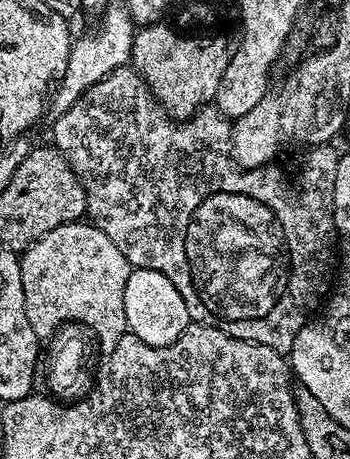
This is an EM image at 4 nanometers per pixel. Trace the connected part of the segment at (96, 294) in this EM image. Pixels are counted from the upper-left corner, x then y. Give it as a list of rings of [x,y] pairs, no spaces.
[[[77,222],[75,224],[63,224],[54,230],[50,230],[45,236],[39,236],[29,248],[24,249],[19,257],[20,273],[22,274],[22,294],[26,298],[26,318],[30,318],[30,326],[34,326],[34,334],[37,338],[45,338],[55,330],[59,324],[64,324],[67,320],[77,320],[80,324],[85,324],[92,331],[91,335],[100,343],[101,353],[107,354],[114,350],[114,346],[118,346],[118,342],[129,331],[126,320],[126,309],[123,301],[123,294],[126,289],[126,280],[130,271],[128,259],[122,254],[122,250],[118,250],[118,246],[114,246],[114,242],[110,242],[110,238],[106,238],[106,234],[102,234],[102,230],[98,230],[95,224],[91,222]]]

